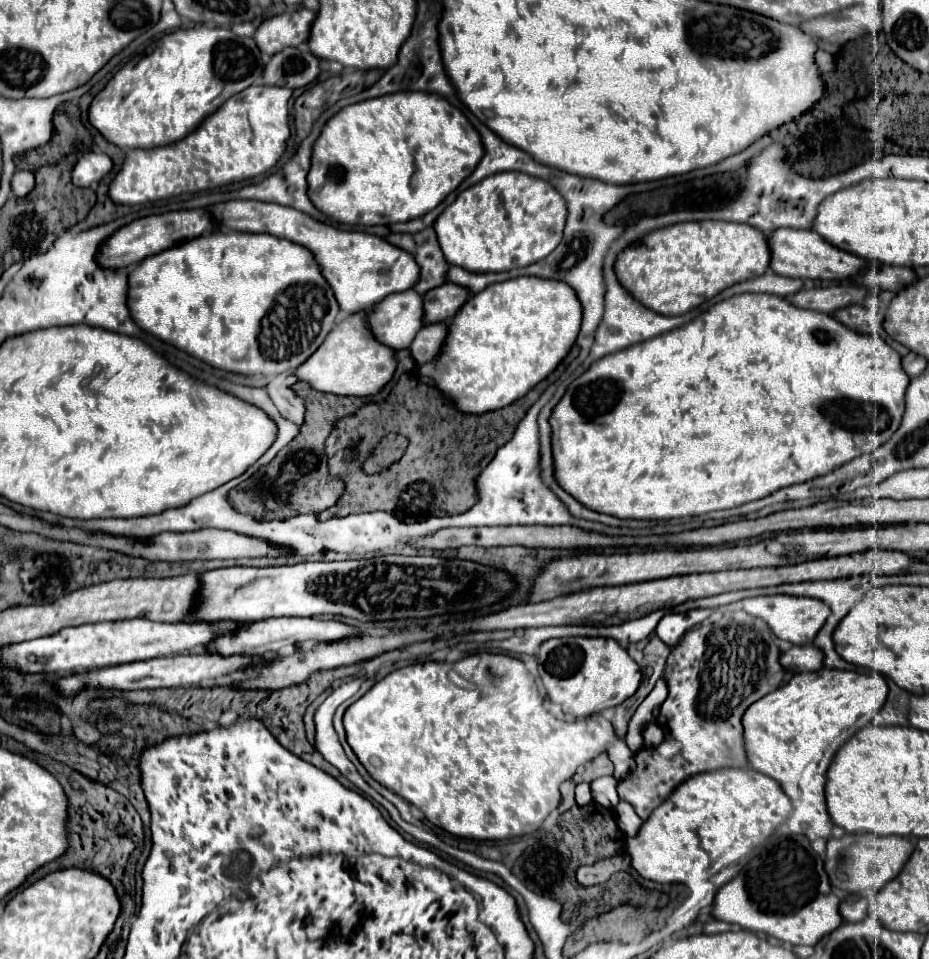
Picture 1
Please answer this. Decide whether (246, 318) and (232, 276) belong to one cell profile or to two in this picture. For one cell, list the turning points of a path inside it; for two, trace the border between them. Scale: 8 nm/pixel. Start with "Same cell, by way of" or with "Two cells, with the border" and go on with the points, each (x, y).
Same cell, by way of (240, 297)

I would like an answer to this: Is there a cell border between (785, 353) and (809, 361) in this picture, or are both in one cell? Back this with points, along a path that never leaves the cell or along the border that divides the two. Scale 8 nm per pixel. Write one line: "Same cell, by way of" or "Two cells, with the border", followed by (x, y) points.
Same cell, by way of (796, 362)

